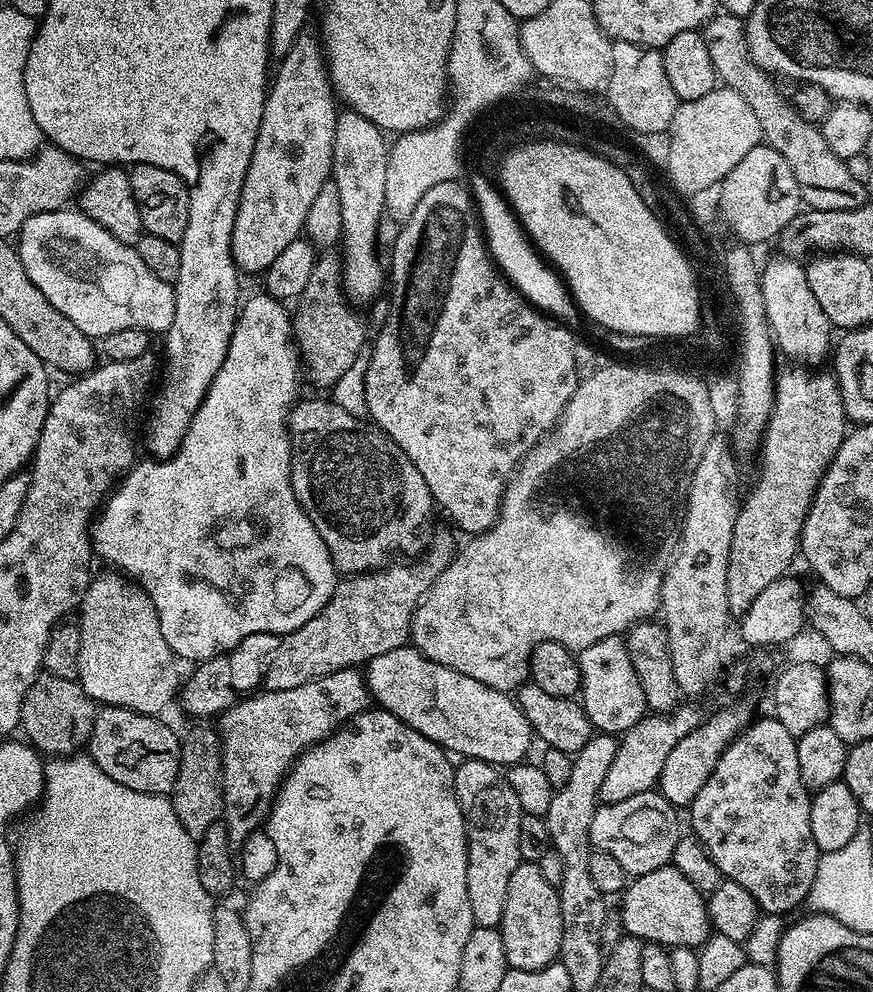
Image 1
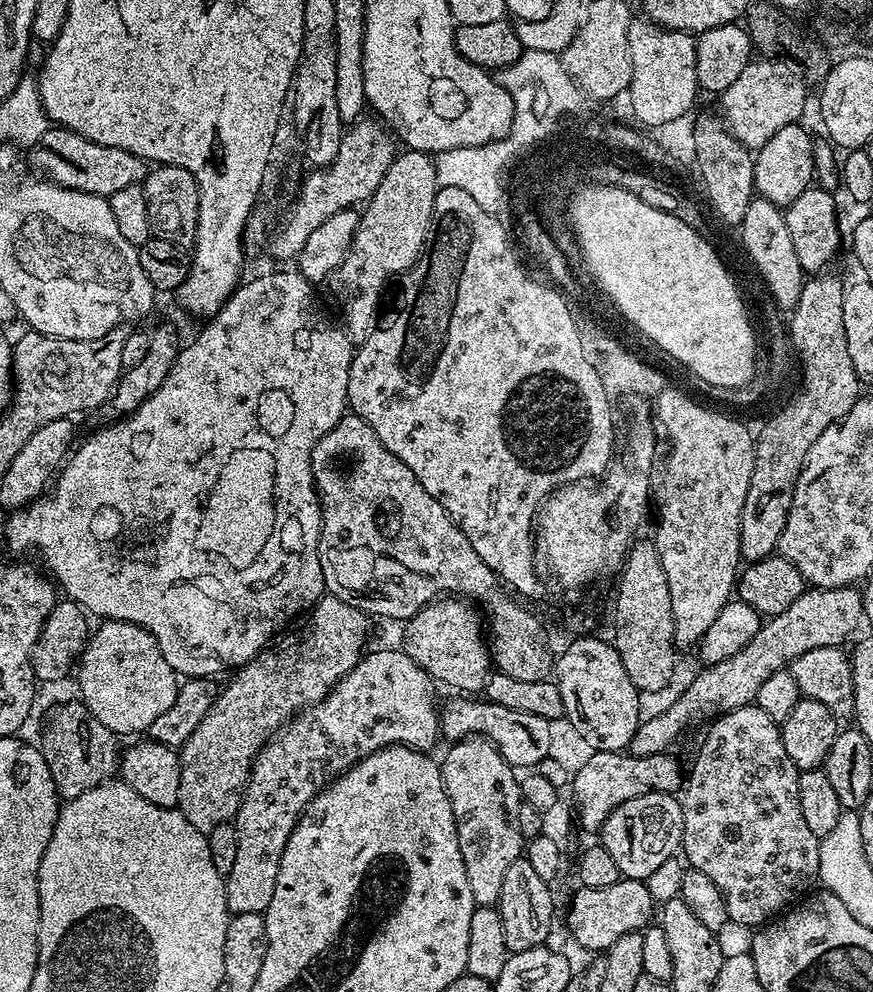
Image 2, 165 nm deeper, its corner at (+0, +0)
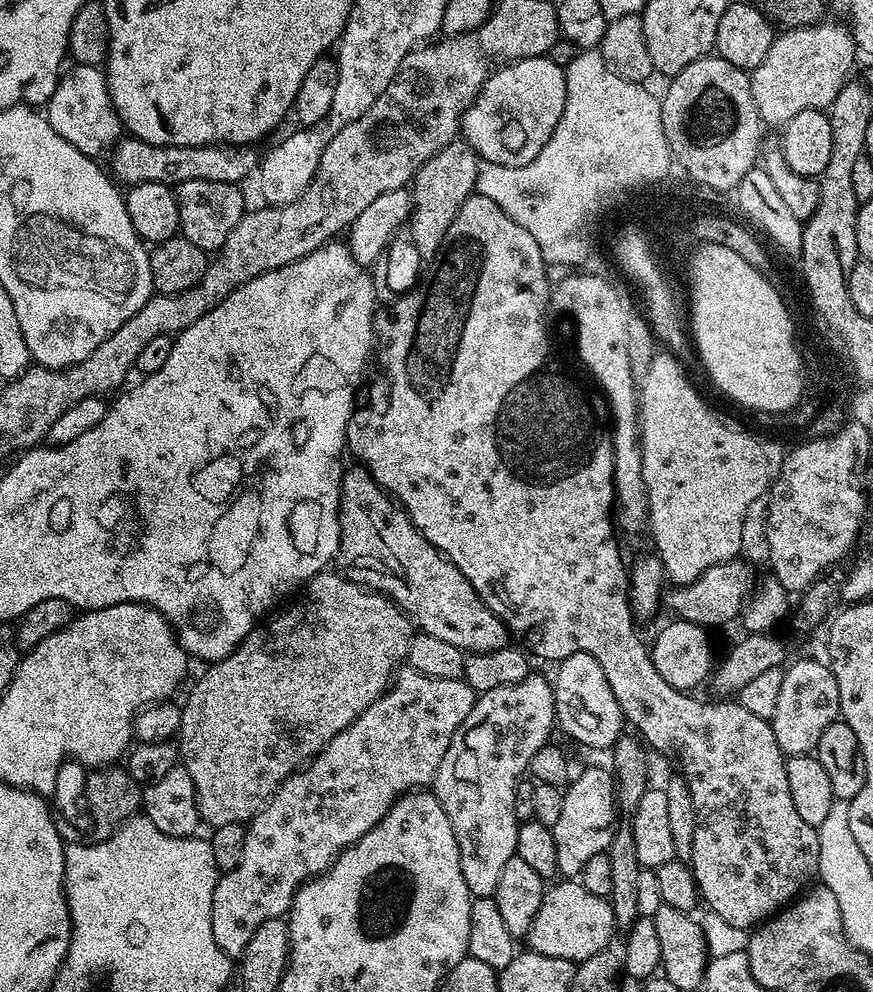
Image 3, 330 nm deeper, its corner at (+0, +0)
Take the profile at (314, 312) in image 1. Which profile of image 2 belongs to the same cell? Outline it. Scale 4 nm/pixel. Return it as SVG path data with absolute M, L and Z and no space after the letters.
M404 150L392 161L378 190L367 200L346 258L326 281L337 302L344 304L342 324L353 341L366 339L378 326L376 311L388 279L395 272L407 272L424 251L437 191L433 157L427 152Z

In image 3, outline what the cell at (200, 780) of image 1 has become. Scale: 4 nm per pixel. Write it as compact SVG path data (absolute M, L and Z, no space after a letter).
M325 570L307 580L299 589L296 598L297 600L293 604L285 603L271 617L273 620L269 624L261 623L252 628L250 634L246 634L244 641L225 660L209 663L205 667L208 669L201 674L200 681L193 686L188 701L183 702L180 709L181 724L178 731L180 760L183 768L190 774L190 782L194 782L201 821L212 828L231 824L247 825L253 816L257 816L264 809L268 799L278 791L280 783L286 777L301 771L312 757L317 756L328 745L330 738L334 738L339 732L346 730L346 726L350 726L350 722L354 722L354 718L362 715L386 691L398 669L408 659L408 647L414 635L414 625L396 603L380 592L373 592L371 588L363 588L362 585L355 584L353 580L347 580L345 576L340 575L339 571Z

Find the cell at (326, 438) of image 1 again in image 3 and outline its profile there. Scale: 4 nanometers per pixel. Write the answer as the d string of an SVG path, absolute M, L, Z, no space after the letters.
M355 466L343 473L340 482L340 545L336 551L335 567L340 575L345 576L347 580L353 580L355 584L362 585L363 588L371 588L373 592L380 592L382 595L392 600L398 607L408 615L413 625L419 631L424 632L428 636L438 638L442 642L450 642L450 646L459 648L465 653L471 654L474 652L489 652L490 650L498 650L499 648L507 648L510 644L510 633L508 627L492 613L482 602L482 598L474 590L474 586L470 586L470 582L466 578L466 574L462 574L462 570L458 570L458 566L454 566L454 562L450 562L444 557L436 547L422 535L415 526L412 525L412 519L408 513L368 475L368 469L363 466Z

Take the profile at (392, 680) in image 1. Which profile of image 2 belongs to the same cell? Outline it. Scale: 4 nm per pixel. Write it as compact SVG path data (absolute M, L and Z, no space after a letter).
M486 698L456 699L460 700L452 700L440 708L440 734L445 741L448 739L448 742L455 742L464 740L468 736L483 736L516 770L535 769L553 751L553 725L546 718L518 710L506 710L506 706L492 704Z

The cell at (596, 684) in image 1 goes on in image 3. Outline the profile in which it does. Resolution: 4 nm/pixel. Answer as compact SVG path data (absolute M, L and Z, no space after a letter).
M579 652L559 661L557 668L560 669L554 675L554 691L559 731L573 736L588 748L611 749L625 731L626 721L618 706L618 698L614 698L614 690L610 690L610 682L606 682L606 674L602 674L602 666L598 666L590 654Z

